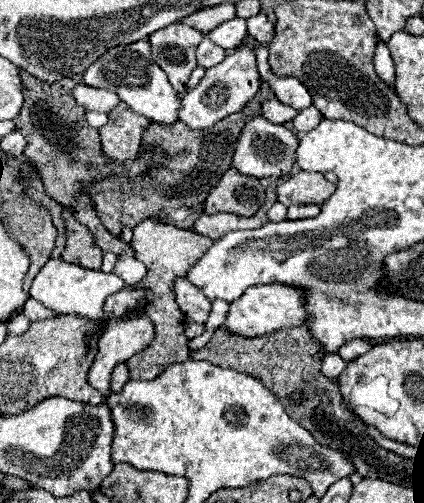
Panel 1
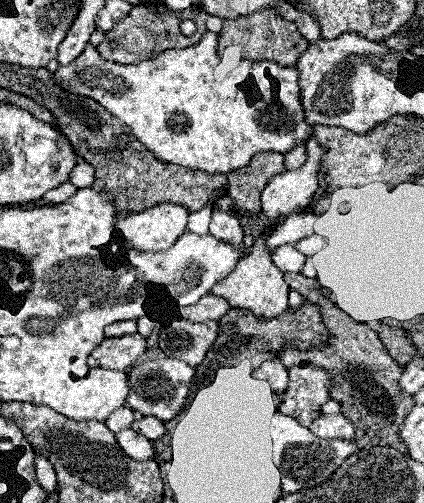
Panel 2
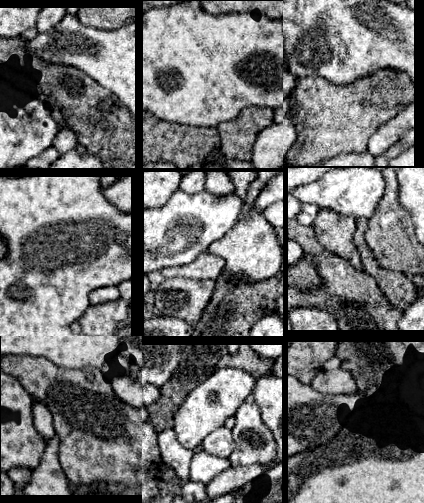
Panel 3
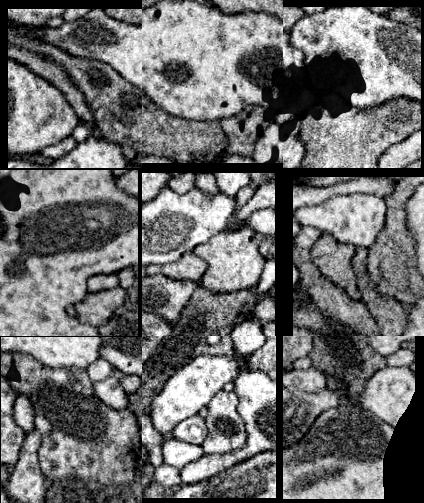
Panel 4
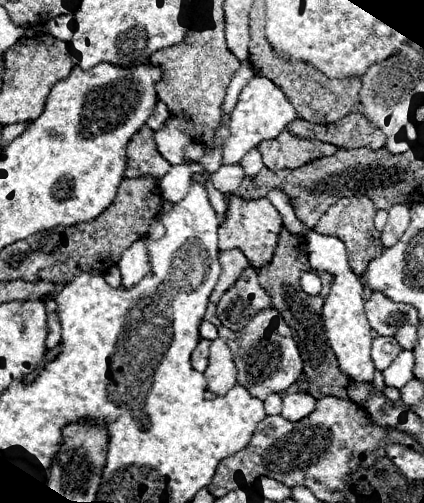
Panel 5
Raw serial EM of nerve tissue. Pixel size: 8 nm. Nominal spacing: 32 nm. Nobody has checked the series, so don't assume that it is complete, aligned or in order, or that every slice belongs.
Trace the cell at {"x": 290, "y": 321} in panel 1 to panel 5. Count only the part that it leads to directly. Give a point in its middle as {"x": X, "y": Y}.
{"x": 134, "y": 265}

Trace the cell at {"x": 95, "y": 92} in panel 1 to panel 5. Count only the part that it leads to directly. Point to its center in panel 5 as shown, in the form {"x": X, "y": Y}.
{"x": 399, "y": 218}

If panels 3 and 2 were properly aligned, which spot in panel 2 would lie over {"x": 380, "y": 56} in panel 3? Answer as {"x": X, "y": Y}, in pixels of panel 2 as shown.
{"x": 402, "y": 109}

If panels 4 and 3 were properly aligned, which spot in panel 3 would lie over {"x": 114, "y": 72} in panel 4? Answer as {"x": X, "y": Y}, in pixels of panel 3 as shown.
{"x": 90, "y": 79}

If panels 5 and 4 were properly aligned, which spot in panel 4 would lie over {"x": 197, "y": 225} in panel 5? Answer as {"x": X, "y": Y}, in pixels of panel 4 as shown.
{"x": 205, "y": 217}

